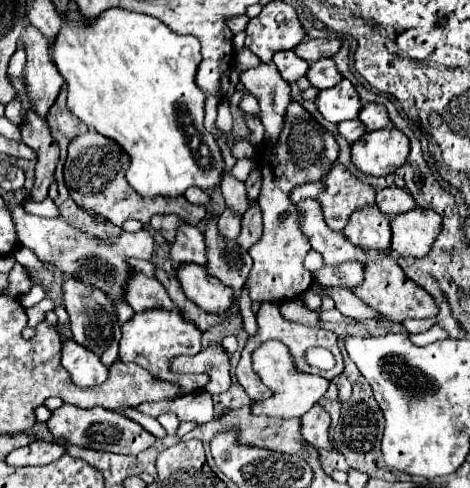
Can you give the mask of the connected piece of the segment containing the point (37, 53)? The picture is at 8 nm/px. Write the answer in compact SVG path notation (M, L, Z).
M32 24L26 26L22 46L26 50L26 86L30 88L34 110L46 116L64 80L60 72L54 68L54 62L50 60L48 40Z

